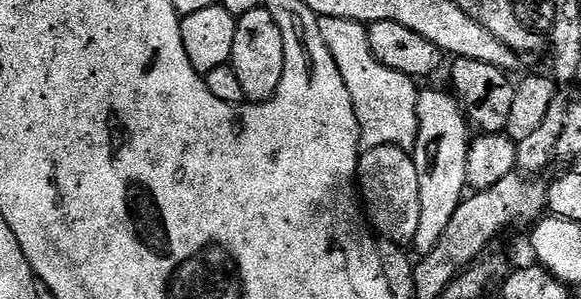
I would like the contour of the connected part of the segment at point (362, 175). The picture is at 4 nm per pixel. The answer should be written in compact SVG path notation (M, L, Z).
M379 145L362 150L357 161L355 187L359 192L364 214L372 230L380 238L391 241L403 249L412 248L415 232L419 230L419 209L421 208L419 205L419 173L415 173L415 161L412 154L406 148L391 145Z

